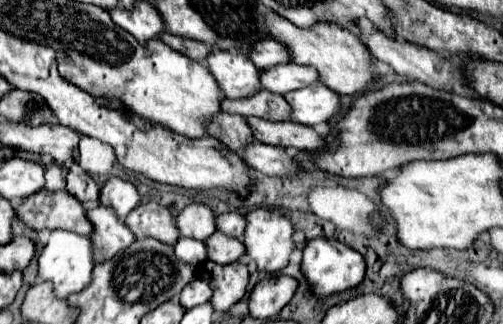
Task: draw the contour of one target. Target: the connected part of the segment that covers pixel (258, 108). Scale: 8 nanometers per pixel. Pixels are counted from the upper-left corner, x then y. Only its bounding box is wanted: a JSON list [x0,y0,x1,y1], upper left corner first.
[221,89,291,121]

